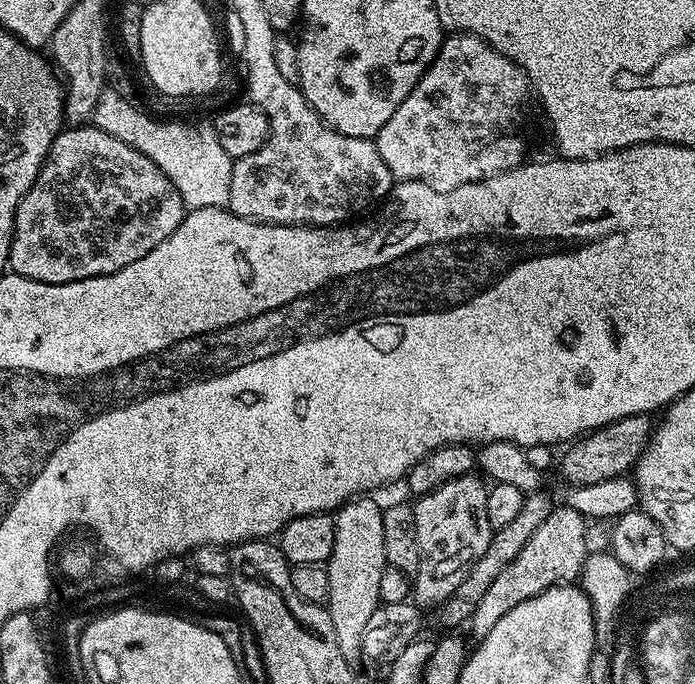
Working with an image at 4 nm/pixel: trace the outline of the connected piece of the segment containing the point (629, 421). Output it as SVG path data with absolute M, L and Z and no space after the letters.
M647 415L627 416L616 420L613 424L607 424L604 428L598 428L595 432L587 433L575 442L569 443L563 449L565 450L564 457L559 457L558 468L560 466L561 474L572 486L606 482L606 478L623 476L635 465L636 459L644 453L653 428L653 421Z

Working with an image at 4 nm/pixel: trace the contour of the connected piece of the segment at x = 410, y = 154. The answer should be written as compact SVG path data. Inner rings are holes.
M454 32L445 35L438 54L432 59L432 65L424 71L422 78L414 86L414 90L410 90L410 94L404 99L402 106L398 106L398 110L394 110L394 114L390 114L390 122L386 122L386 126L382 126L382 130L374 138L374 143L397 181L421 180L445 192L463 184L485 180L511 168L519 168L521 164L525 163L524 136L520 133L520 123L524 120L524 107L528 104L528 94L530 96L528 76L510 58L506 58L498 50L491 48L482 38L471 36L469 32Z

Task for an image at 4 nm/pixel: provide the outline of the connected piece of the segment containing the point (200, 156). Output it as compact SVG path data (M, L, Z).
M106 90L98 98L98 106L94 106L91 123L106 130L106 134L114 134L114 138L126 142L126 146L134 146L134 150L146 154L146 158L170 178L185 209L225 207L230 198L232 159L218 143L215 127L211 123L179 124L176 120L155 120L136 106L115 90Z

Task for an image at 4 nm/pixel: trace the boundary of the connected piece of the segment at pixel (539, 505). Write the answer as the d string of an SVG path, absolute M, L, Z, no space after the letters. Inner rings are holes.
M543 491L525 495L522 510L518 510L514 522L493 531L490 546L486 546L486 554L482 554L474 561L471 568L464 573L464 580L458 586L458 590L454 590L454 594L450 594L450 598L443 600L435 609L436 620L444 627L444 630L459 629L456 628L459 624L467 625L471 621L474 610L478 610L478 602L482 602L486 590L490 590L494 578L498 578L498 574L502 574L502 570L506 570L506 566L510 566L510 562L514 562L514 558L518 558L522 546L526 546L526 542L530 542L534 530L538 530L538 526L542 526L542 522L546 522L546 518L552 513L554 501L544 495Z

